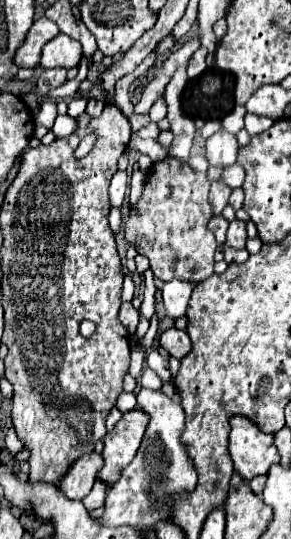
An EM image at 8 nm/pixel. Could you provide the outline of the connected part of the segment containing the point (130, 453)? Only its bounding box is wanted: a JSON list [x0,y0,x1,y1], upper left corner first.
[97,409,147,487]

